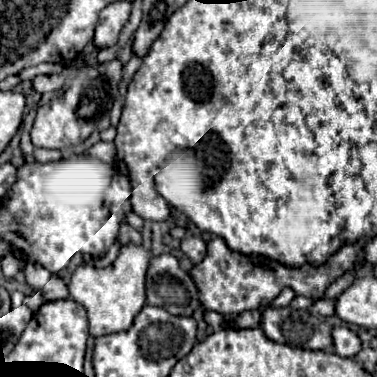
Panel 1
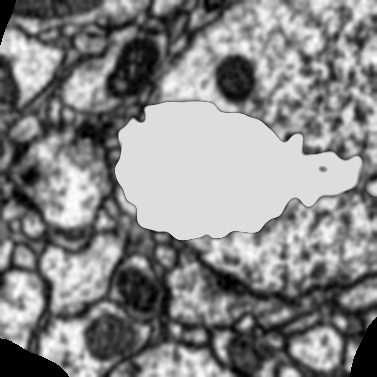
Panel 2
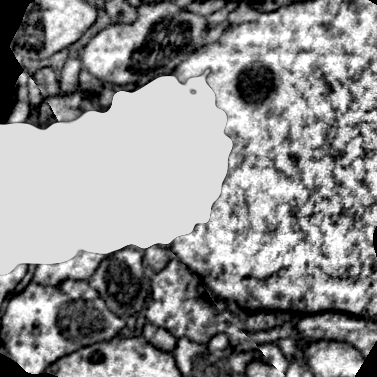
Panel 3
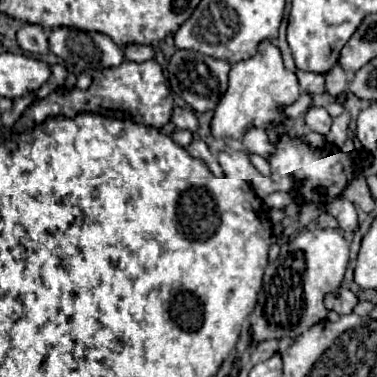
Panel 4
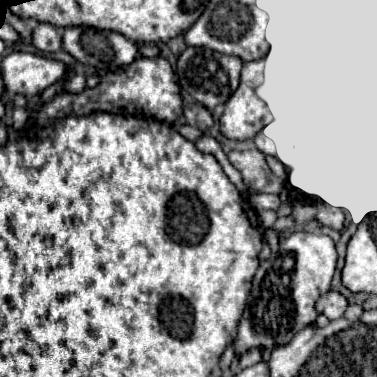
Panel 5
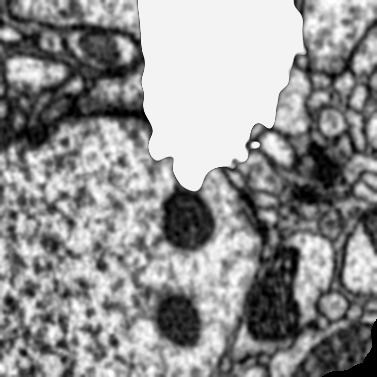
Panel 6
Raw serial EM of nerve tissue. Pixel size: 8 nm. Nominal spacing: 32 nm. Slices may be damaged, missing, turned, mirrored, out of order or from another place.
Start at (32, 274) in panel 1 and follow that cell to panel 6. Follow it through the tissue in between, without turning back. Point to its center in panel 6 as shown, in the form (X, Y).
(332, 124)

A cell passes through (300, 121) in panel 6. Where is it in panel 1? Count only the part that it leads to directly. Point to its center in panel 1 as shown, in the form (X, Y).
(111, 296)

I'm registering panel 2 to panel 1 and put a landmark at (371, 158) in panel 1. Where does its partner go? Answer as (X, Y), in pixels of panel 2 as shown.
(361, 210)

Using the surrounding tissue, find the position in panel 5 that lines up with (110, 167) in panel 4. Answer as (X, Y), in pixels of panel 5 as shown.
(121, 164)

